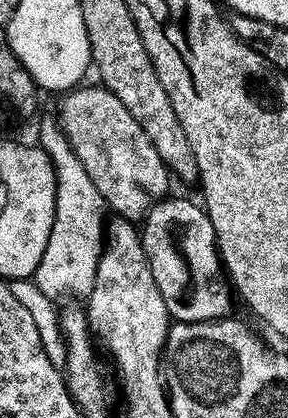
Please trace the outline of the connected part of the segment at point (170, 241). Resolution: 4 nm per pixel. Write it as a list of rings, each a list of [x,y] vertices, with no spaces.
[[[173,196],[158,201],[145,214],[139,229],[141,246],[147,255],[155,287],[159,287],[159,295],[163,295],[163,303],[167,303],[167,311],[174,322],[228,318],[231,289],[223,276],[211,219],[198,202],[196,205],[185,197]]]

